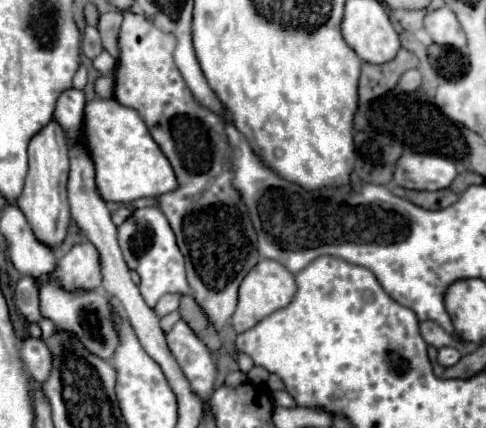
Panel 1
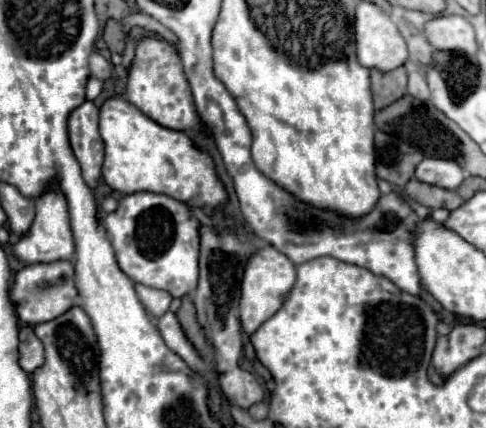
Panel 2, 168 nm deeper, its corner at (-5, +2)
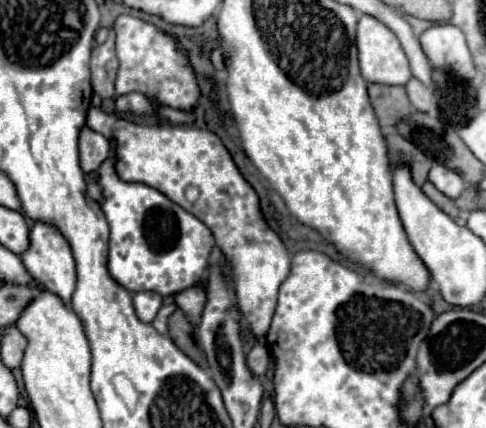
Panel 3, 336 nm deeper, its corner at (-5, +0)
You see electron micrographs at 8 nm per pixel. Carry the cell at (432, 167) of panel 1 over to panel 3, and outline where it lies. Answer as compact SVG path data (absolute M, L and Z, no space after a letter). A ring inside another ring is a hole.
M435 163L435 165L431 167L431 171L429 171L429 181L431 181L441 193L445 193L445 195L451 197L451 199L457 199L457 197L463 193L463 189L465 189L463 177L461 177L457 171L453 171L453 169L449 169L449 167L441 165L441 163Z

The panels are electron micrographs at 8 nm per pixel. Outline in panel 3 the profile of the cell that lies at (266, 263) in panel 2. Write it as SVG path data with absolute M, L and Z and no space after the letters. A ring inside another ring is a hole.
M97 107L89 109L86 124L109 141L117 141L115 171L121 181L145 183L161 191L211 229L215 243L221 247L233 269L239 309L253 337L261 339L267 333L277 307L279 285L285 281L285 277L289 277L291 255L281 243L279 235L267 227L259 211L257 193L241 177L221 139L215 133L199 127L139 125ZM189 185L199 189L199 199L193 203L193 207L185 199L185 189Z

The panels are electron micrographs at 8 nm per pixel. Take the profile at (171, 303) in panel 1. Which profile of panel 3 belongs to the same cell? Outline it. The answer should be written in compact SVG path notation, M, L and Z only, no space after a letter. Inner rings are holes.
M141 291L141 293L133 295L133 305L135 305L137 317L143 323L151 323L163 305L163 297L153 291Z

